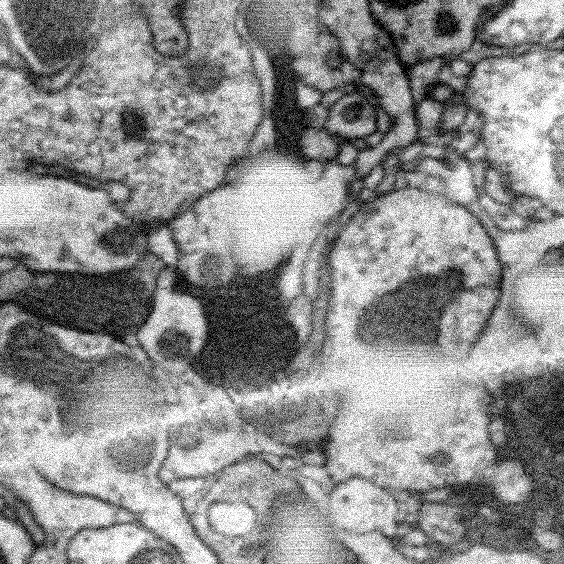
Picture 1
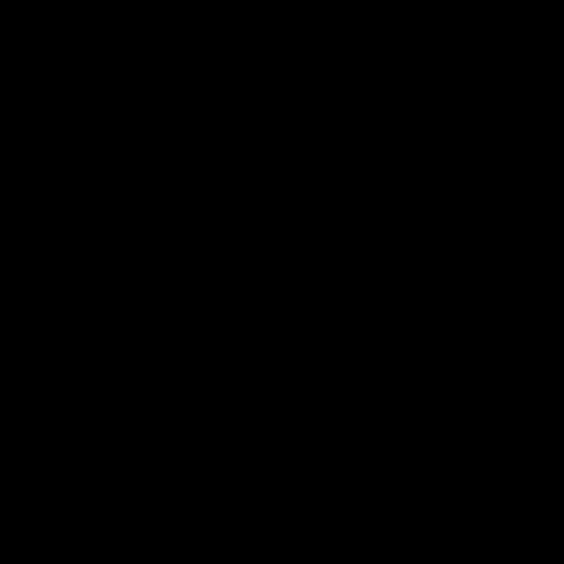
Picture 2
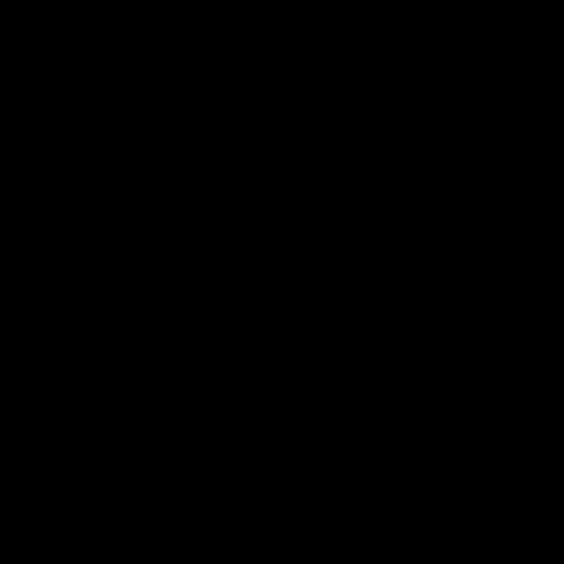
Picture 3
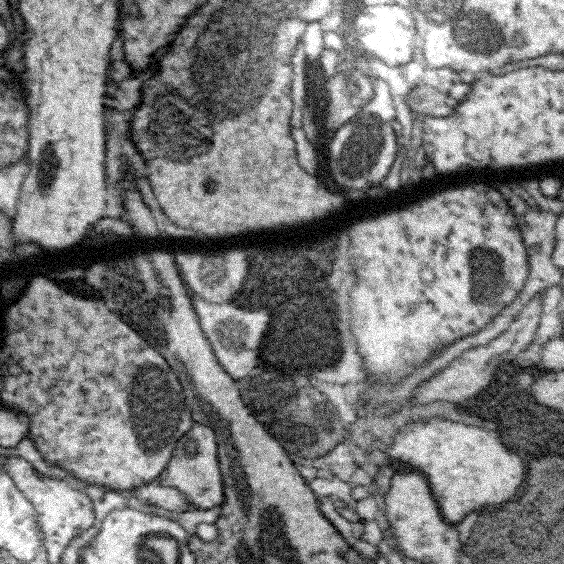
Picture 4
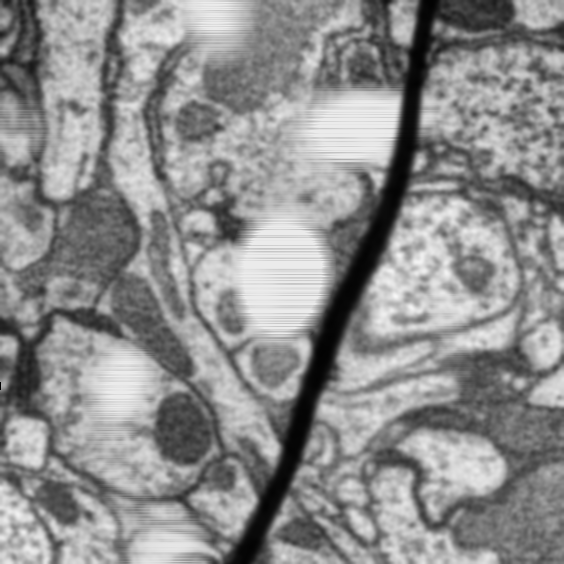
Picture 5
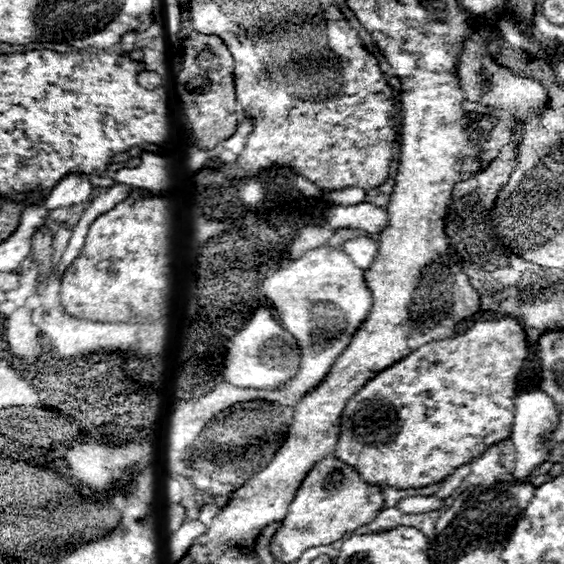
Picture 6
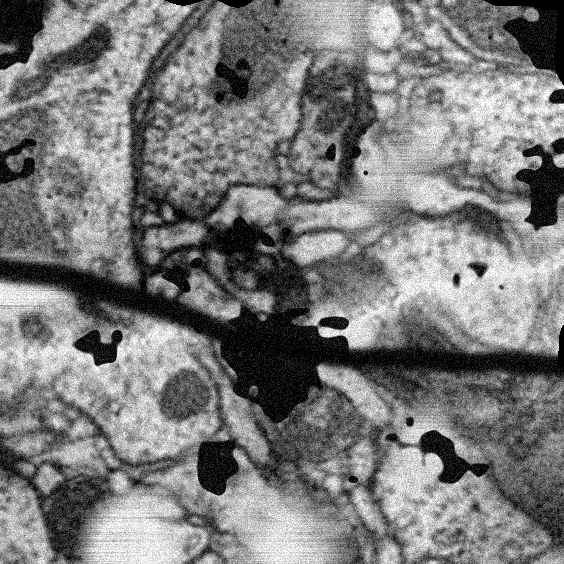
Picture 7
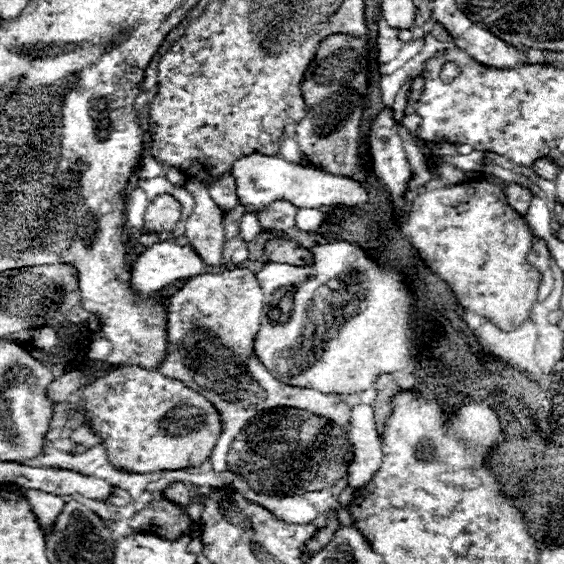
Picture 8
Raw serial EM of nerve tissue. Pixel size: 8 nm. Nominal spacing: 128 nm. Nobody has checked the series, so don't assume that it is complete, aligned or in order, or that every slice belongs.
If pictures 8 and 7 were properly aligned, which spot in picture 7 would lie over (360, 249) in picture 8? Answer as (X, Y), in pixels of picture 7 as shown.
(349, 274)

